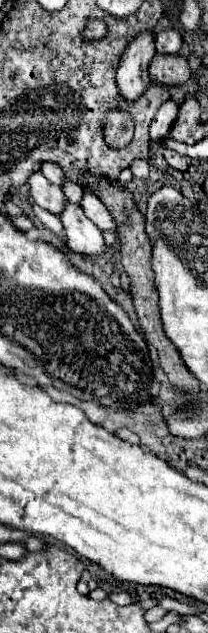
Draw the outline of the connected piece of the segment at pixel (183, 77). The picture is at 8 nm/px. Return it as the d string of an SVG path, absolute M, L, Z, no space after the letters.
M155 53L155 57L149 63L149 75L151 75L151 79L155 79L167 87L173 87L173 85L183 85L191 77L191 69L189 69L185 57L181 57L181 55Z

